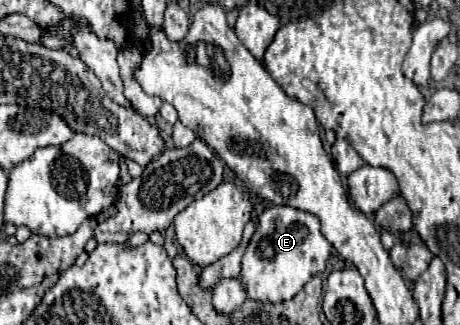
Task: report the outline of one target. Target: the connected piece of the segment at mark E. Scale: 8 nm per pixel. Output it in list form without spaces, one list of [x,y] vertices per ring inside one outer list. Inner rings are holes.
[[[269,206],[259,216],[257,230],[245,248],[239,280],[245,286],[249,300],[263,304],[291,300],[311,276],[325,270],[329,254],[331,244],[321,234],[317,216],[291,206]]]

